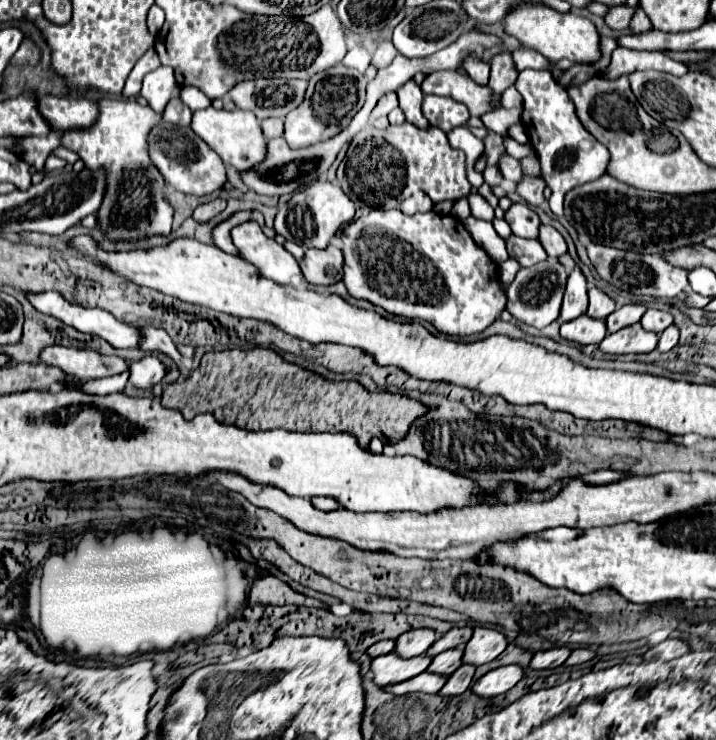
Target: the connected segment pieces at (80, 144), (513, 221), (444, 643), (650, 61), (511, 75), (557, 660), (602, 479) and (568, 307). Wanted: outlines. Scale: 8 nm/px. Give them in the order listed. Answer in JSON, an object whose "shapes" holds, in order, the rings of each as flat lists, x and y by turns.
{"shapes":[[[125,98,117,100,101,100,101,116,89,132,67,132,63,146,75,150,81,160,85,162,85,168,89,170,99,170,103,168,107,178,107,188,105,196,101,202,101,208,97,210,97,224,101,232,117,242,117,240,145,240,151,236,169,236,171,234,171,222,173,222,173,206,165,198,165,178,161,172,151,164,149,158,149,142,147,136,153,126,161,122,163,114,157,114,151,106,141,106,141,104,129,104]],[[513,204,505,214,507,224,511,226,515,236,521,238,537,238,539,236,539,216,527,204]],[[463,626,463,628,451,628,441,640,437,640,433,644,433,648,429,648,429,656,437,656,449,648,457,648,457,646,465,646,473,636,473,628,471,626]],[[617,48,613,52,611,64,605,70,605,76,611,80,615,76,631,74,635,70,661,70,669,72,673,76,683,76,689,68,683,62,675,62,669,56,659,56,659,54,647,54,647,52,631,52,627,48]],[[509,50,495,54,491,58,491,78,489,78,489,88,495,92,495,98,501,96,505,88,509,88,517,80,517,68,513,62,513,56]],[[551,648,545,652,537,652,531,660,531,668,543,670,543,668,557,668,569,658,571,650,569,648]],[[601,470,601,472,593,472,589,476,581,476,585,482,591,482,591,484,609,484,609,482,615,482,619,478,625,478,621,476,619,472,613,472,613,470]],[[575,266,567,278,567,290,561,306,561,322,569,322,587,312,587,282,583,272]]]}

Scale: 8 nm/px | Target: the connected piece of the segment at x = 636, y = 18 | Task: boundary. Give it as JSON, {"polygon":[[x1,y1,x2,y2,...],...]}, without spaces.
{"polygon":[[638,8,630,21,630,29,635,33,641,33,651,28,653,28,653,26,648,16,641,8]]}

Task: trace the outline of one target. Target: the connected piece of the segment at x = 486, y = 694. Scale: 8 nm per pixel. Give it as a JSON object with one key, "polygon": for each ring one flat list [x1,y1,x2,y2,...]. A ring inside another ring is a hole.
{"polygon":[[501,666,491,672,487,672,479,682,473,684,473,692,483,696,483,698,493,698,499,694,505,694,511,690,519,680,523,678,523,668,521,666]]}

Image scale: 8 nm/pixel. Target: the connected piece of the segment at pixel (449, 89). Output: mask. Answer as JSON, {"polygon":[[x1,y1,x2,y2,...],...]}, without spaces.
{"polygon":[[441,70,429,74,423,84,423,92,439,92,463,102,467,108,477,108,477,116,491,112,491,90,487,86,475,84,469,76,459,70]]}

